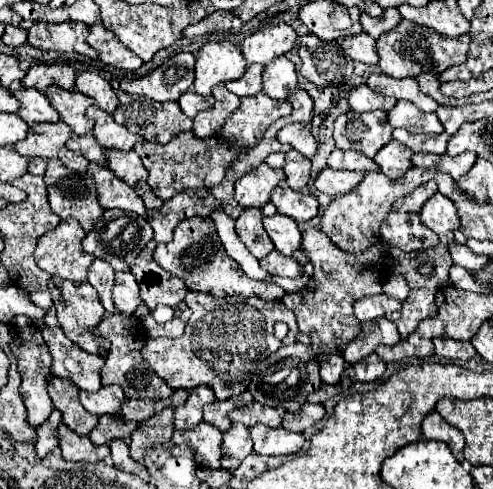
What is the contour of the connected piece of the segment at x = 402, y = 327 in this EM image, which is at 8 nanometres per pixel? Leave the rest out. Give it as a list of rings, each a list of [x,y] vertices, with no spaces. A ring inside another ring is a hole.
[[[410,290],[410,296],[402,302],[402,310],[388,312],[386,318],[398,326],[402,340],[406,340],[416,326],[436,314],[436,302],[432,290]]]

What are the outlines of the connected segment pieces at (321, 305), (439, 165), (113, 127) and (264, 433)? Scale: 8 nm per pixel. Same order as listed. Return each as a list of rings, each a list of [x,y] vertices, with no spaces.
[[[308,228],[302,232],[302,246],[308,260],[314,264],[314,274],[304,288],[298,292],[286,292],[282,302],[296,314],[300,332],[304,332],[316,354],[342,354],[344,346],[354,340],[360,332],[360,322],[354,316],[354,302],[364,296],[374,296],[382,292],[384,284],[384,268],[380,258],[386,258],[386,278],[390,268],[394,266],[394,258],[388,256],[388,246],[378,242],[366,252],[344,252],[328,240],[328,236],[320,228]]]
[[[464,152],[460,156],[448,156],[448,154],[414,154],[412,156],[412,164],[414,166],[422,166],[422,168],[432,168],[438,172],[446,172],[452,178],[462,178],[476,162],[476,154],[474,152]]]
[[[98,106],[88,108],[88,118],[96,122],[94,136],[104,148],[118,148],[118,150],[132,150],[134,144],[142,142],[144,138],[128,132],[124,126],[116,124],[112,114],[100,110]]]
[[[256,424],[250,428],[254,452],[264,456],[292,456],[298,454],[304,446],[304,436],[288,432],[284,428],[268,428],[264,424]]]

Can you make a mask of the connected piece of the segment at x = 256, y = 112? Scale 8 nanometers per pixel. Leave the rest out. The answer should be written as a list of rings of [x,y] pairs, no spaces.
[[[258,92],[256,96],[242,98],[240,106],[226,120],[220,134],[230,142],[240,144],[240,150],[244,150],[260,142],[264,130],[274,120],[288,116],[290,112],[292,106],[288,100],[272,100],[264,92]]]

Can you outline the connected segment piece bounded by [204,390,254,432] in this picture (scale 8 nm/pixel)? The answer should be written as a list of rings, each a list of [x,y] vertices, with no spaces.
[[[248,390],[240,394],[240,396],[236,396],[236,398],[226,400],[226,402],[216,400],[216,402],[212,402],[212,404],[208,404],[208,406],[204,408],[204,422],[210,422],[210,424],[214,424],[218,430],[226,432],[226,430],[232,426],[232,422],[228,420],[228,412],[252,401],[254,401],[253,396]]]

